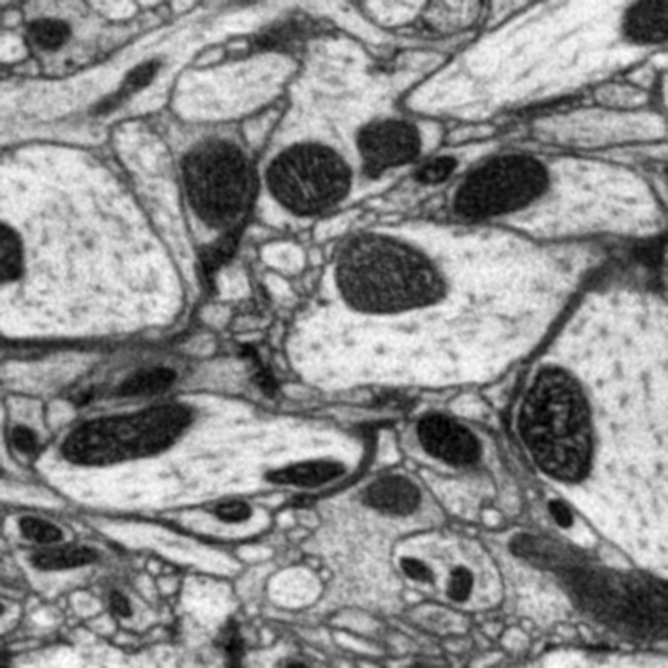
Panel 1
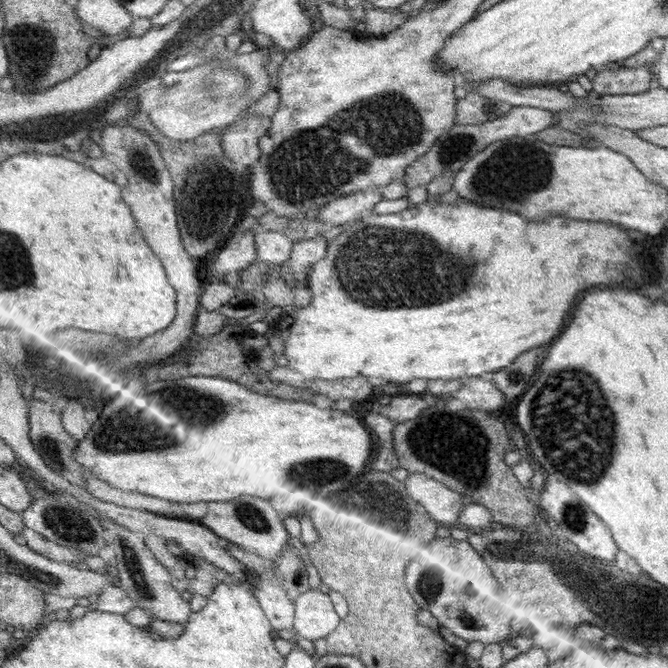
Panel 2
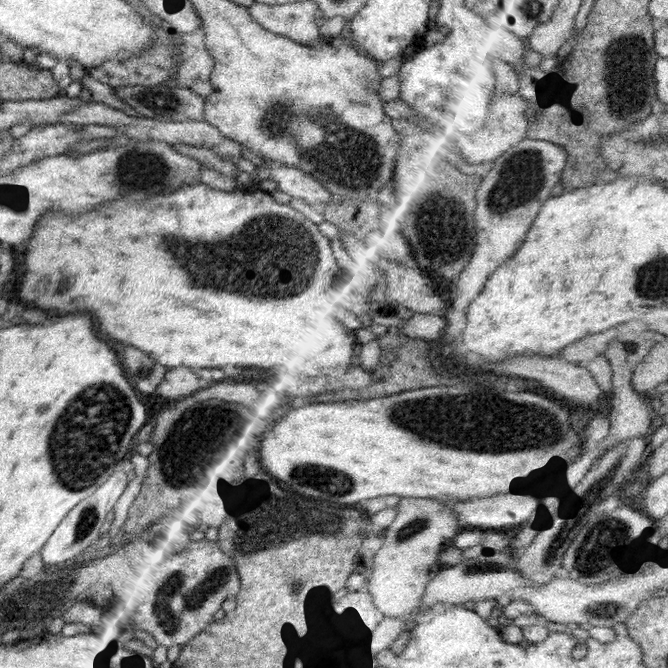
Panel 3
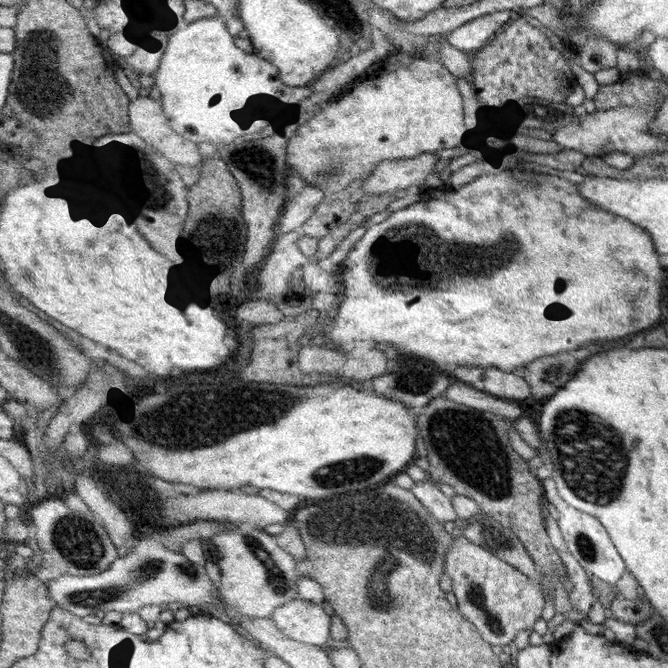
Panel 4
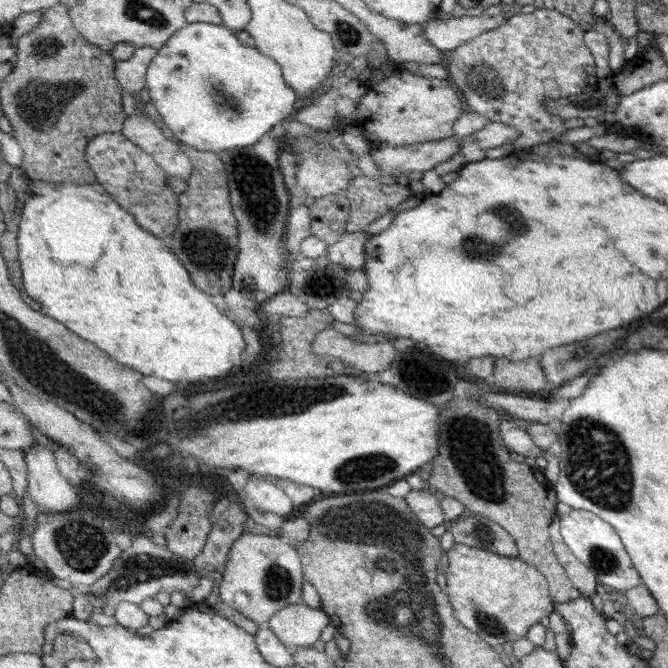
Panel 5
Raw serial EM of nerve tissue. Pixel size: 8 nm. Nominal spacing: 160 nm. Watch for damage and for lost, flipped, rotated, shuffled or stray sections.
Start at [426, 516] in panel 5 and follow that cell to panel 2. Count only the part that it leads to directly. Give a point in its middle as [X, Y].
[446, 505]

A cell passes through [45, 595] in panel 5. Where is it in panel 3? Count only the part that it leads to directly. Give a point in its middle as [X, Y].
[652, 626]

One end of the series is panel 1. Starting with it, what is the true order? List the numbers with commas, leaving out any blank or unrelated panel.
1, 2, 3, 4, 5

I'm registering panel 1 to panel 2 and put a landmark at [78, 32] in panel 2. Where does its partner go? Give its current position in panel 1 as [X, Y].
[90, 26]

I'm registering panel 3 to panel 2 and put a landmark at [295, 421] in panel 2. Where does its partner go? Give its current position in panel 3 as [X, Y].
[357, 432]

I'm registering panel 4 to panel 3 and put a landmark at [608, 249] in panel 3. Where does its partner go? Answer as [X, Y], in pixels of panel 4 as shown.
[52, 238]

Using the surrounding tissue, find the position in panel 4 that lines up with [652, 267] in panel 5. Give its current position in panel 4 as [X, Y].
[646, 283]

